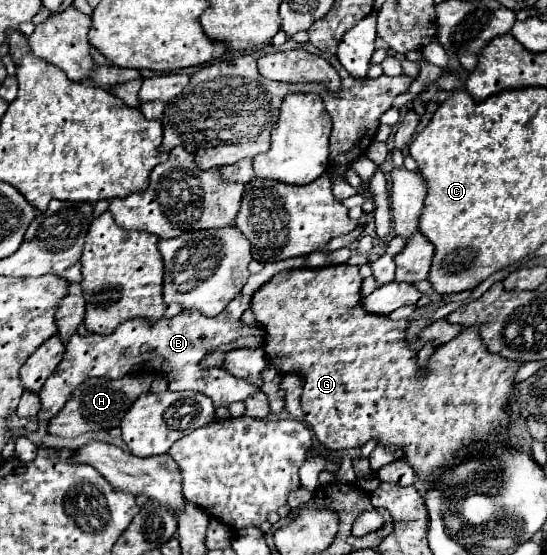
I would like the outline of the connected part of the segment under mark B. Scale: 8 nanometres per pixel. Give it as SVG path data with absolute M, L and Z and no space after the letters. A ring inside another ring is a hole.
M237 295L227 307L225 313L219 317L205 319L199 311L181 311L175 319L159 319L155 323L147 323L143 319L131 319L125 321L115 333L103 337L103 335L91 335L87 339L75 335L67 343L67 353L63 357L63 363L59 363L57 373L53 373L39 397L41 397L41 409L37 413L39 421L49 421L53 419L67 403L71 393L83 383L83 377L105 377L105 379L119 379L127 373L131 373L131 367L139 367L145 371L149 365L153 369L159 369L161 373L167 375L169 379L169 389L171 391L201 391L207 395L215 407L229 407L235 401L245 401L253 395L257 395L261 389L247 379L237 379L225 373L219 367L197 371L195 375L195 361L201 361L211 349L217 345L229 343L241 335L255 335L257 327L255 325L243 325L241 315L245 309L249 309L251 297L247 295ZM139 357L143 361L139 361Z

